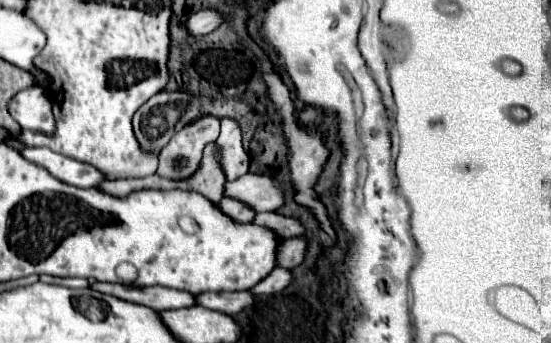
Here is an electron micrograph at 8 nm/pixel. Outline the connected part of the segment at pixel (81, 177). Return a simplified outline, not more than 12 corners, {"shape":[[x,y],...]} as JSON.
{"shape":[[47,147],[21,155],[75,187],[97,187],[107,177],[93,165]]}

